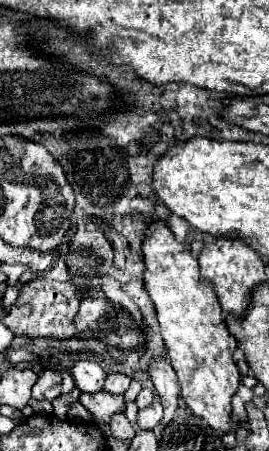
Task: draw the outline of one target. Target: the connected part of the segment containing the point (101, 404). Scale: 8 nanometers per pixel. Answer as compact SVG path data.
M97 391L97 393L91 393L91 395L81 395L79 401L93 413L95 419L101 419L105 423L109 423L109 417L113 413L125 409L123 395L111 395L107 391Z

